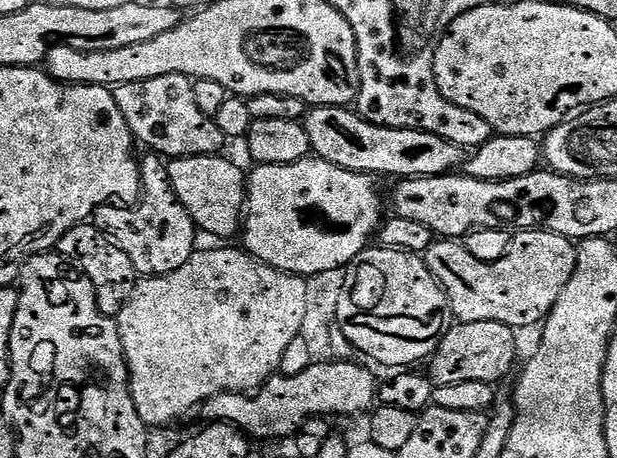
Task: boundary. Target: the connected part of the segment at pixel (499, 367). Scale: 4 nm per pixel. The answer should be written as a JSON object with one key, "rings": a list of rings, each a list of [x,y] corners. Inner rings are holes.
{"rings":[[[499,321],[454,322],[437,346],[437,352],[428,360],[427,374],[439,387],[459,385],[459,381],[500,384],[500,379],[512,369],[517,359],[517,339],[513,335],[516,335],[514,328]]]}

